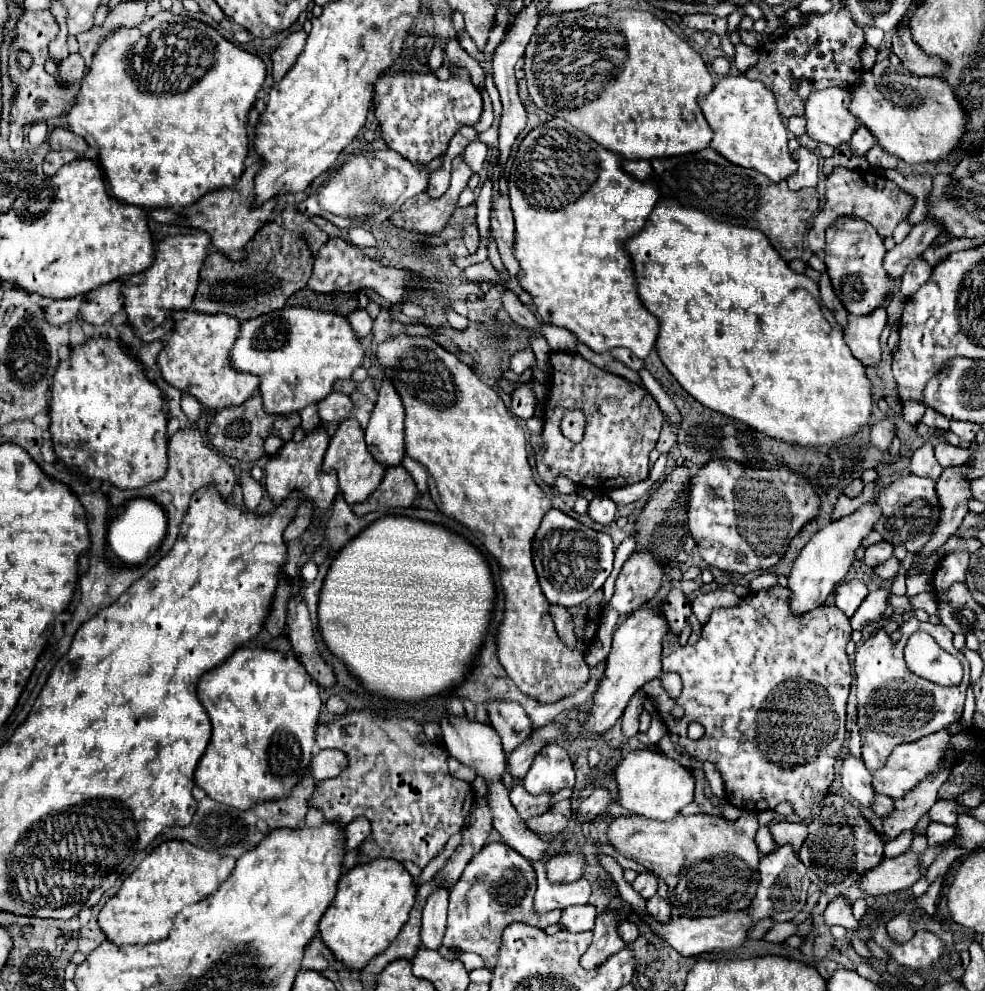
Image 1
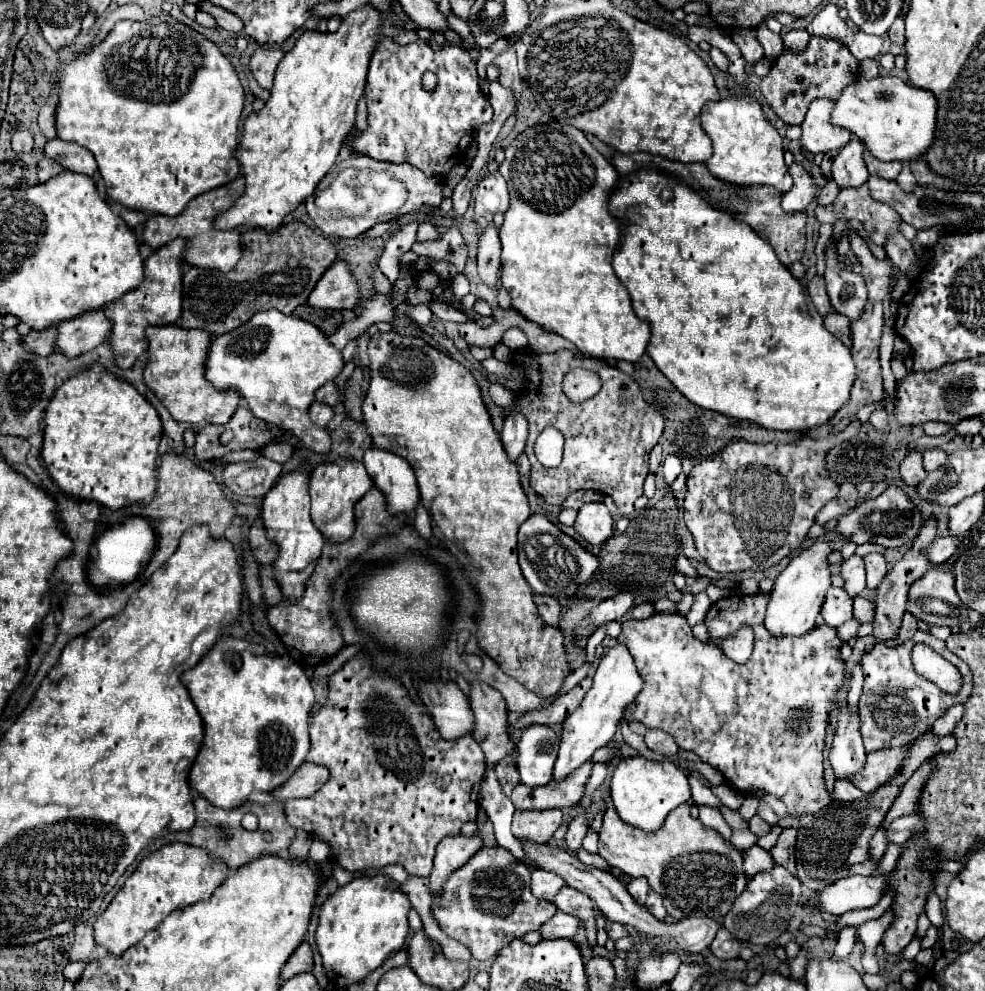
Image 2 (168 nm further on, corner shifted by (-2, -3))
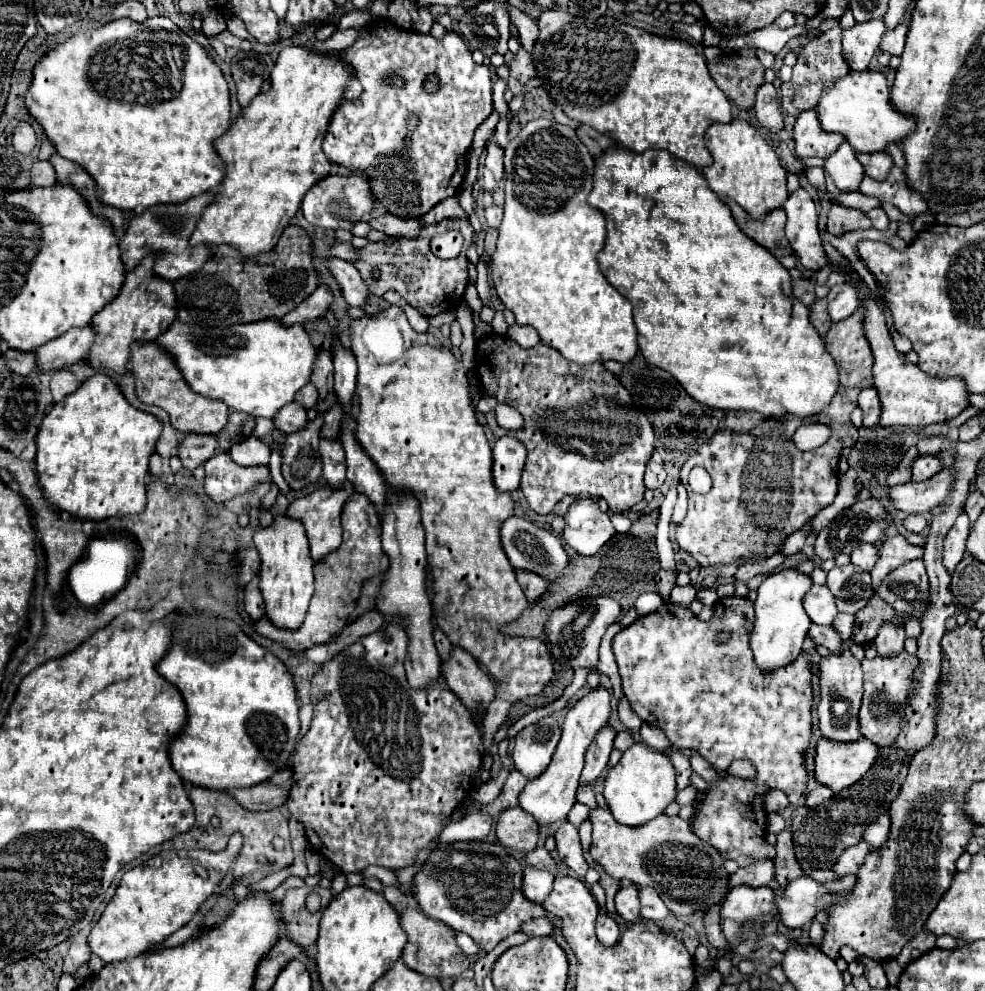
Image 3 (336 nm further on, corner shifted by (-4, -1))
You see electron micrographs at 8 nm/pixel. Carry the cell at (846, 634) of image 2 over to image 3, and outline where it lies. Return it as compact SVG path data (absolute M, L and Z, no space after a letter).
M811 624L807 636L811 638L811 642L813 642L815 646L825 646L827 650L835 650L835 652L839 652L839 646L843 644L843 640L839 638L839 634L837 634L831 626Z

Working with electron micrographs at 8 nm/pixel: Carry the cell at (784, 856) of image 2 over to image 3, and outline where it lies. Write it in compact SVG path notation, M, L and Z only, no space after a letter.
M783 830L781 834L777 834L777 856L775 856L775 880L781 888L785 888L789 882L793 882L795 878L799 878L803 874L795 854L793 854L793 840L791 840L791 832Z

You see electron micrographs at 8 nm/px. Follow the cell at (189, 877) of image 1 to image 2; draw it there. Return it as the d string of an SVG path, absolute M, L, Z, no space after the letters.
M183 842L165 844L141 860L139 868L127 878L123 888L111 900L109 908L95 920L95 942L111 954L119 956L129 946L137 944L145 932L157 928L169 912L199 900L207 900L227 878L227 874L229 866L212 860L203 848Z

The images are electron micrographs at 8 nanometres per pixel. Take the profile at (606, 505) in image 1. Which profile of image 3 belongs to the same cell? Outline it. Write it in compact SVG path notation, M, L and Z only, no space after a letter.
M577 500L569 506L565 518L563 540L581 556L593 556L615 536L615 528L607 512L601 512L595 500Z

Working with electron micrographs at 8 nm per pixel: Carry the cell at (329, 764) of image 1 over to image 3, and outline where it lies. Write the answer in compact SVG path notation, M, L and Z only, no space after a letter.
M279 770L275 778L277 778L275 782L269 778L267 782L261 782L259 786L235 788L231 790L231 796L237 800L239 806L251 812L277 808L285 804L287 794L291 790L291 770Z

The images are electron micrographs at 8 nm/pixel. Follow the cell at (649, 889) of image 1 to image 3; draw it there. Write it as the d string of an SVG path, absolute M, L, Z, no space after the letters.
M621 888L615 896L615 912L625 920L625 922L635 922L639 918L639 896L637 888Z

